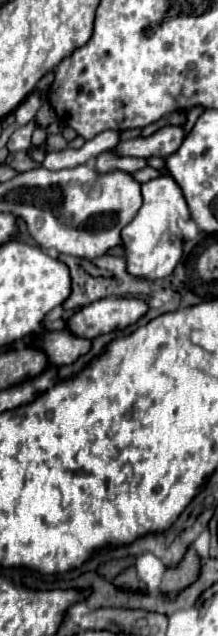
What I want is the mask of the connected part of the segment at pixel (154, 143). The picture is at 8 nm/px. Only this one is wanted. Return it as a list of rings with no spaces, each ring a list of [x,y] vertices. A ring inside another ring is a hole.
[[[165,126],[151,134],[149,138],[135,138],[127,142],[119,142],[115,146],[117,156],[159,156],[167,158],[171,152],[179,150],[179,144],[183,142],[183,128],[179,126]]]

